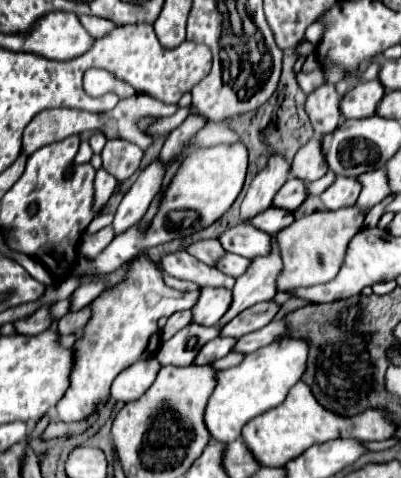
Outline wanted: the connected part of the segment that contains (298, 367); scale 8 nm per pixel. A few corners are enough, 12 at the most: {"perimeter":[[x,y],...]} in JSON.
{"perimeter":[[282,340],[216,374],[204,410],[232,442],[276,408],[306,368],[306,340]]}

